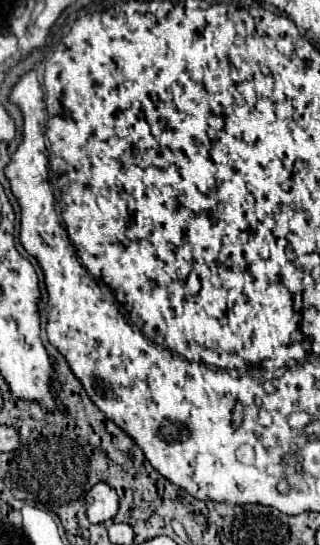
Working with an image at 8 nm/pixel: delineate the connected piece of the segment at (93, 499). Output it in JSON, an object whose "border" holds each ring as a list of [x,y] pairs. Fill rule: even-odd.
{"border":[[[97,483],[85,497],[85,511],[91,523],[109,523],[119,509],[119,499],[113,487]]]}

